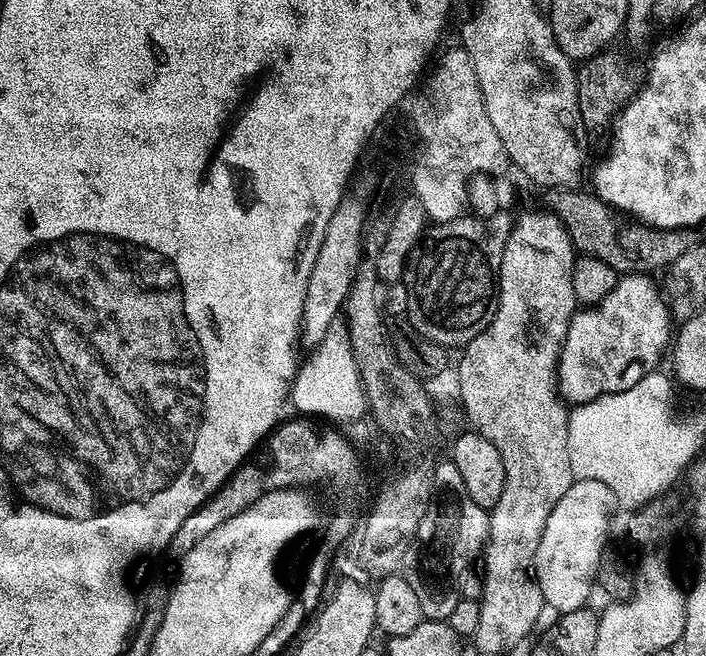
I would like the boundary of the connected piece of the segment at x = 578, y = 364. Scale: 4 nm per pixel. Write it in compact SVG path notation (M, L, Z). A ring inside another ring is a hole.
M624 274L617 279L614 290L597 306L588 306L577 311L570 322L570 330L566 336L564 349L560 355L558 369L558 387L561 396L569 405L585 404L599 396L618 394L622 390L630 390L630 386L638 386L646 374L657 371L660 359L665 359L666 349L673 335L673 317L664 302L661 289L651 275Z

